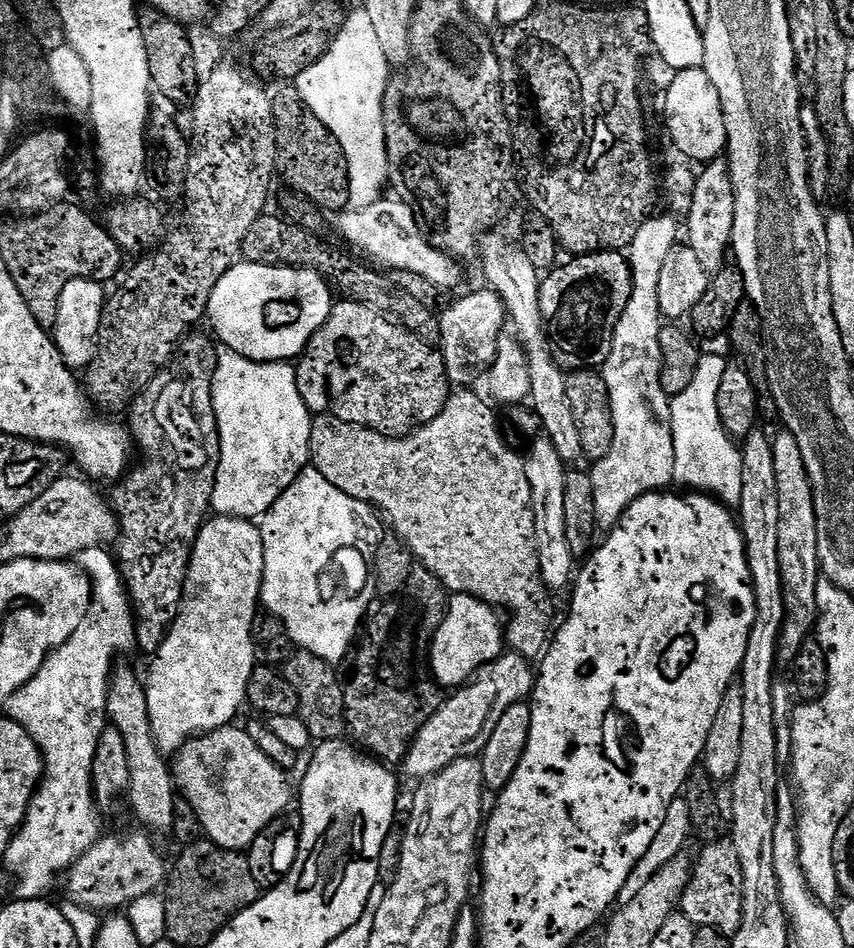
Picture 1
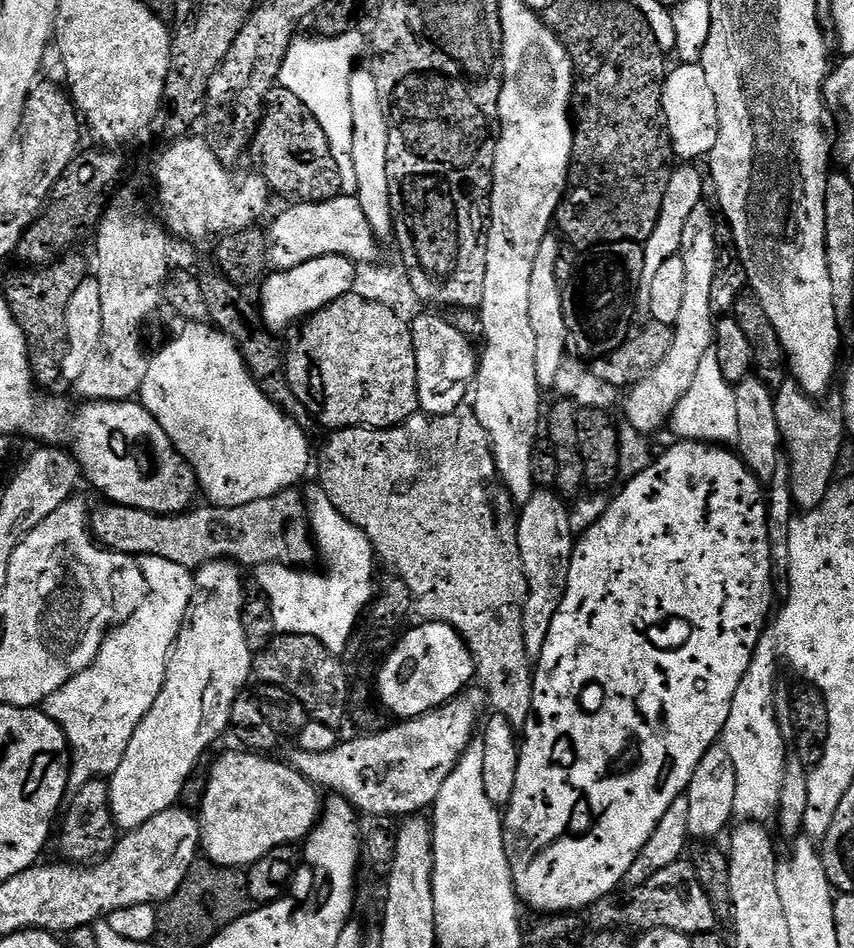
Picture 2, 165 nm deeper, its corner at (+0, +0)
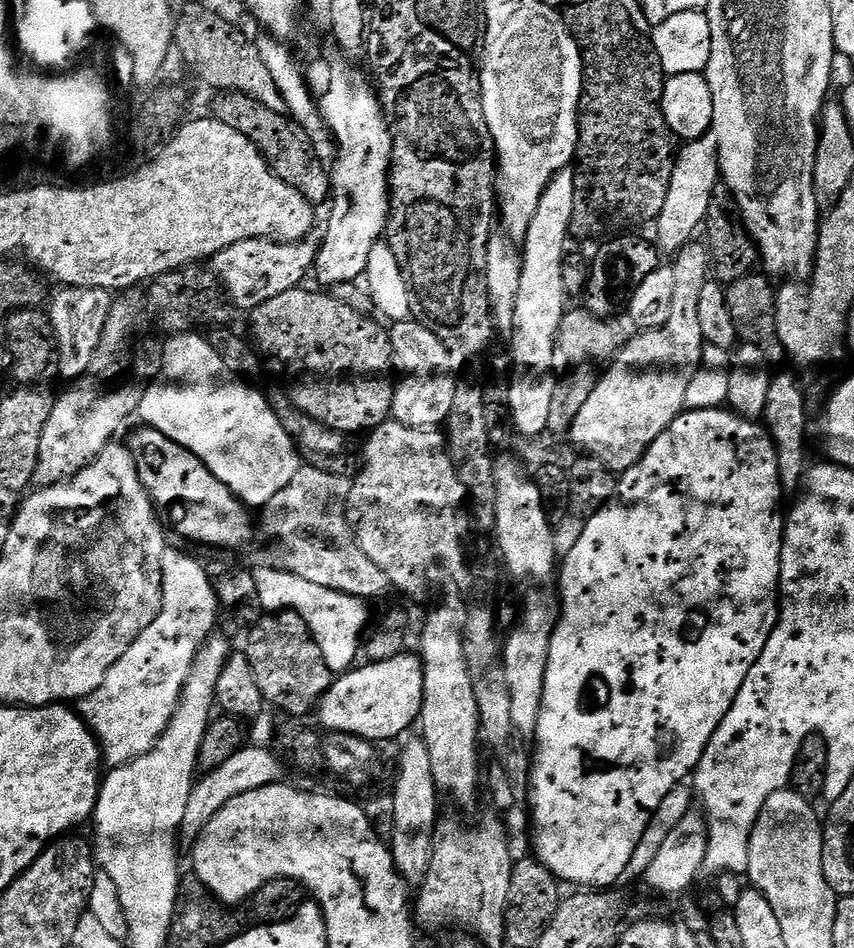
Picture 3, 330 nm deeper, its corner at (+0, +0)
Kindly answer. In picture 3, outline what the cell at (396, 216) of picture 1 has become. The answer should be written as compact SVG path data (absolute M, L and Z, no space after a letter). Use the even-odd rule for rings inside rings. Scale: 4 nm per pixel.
M272 238L243 240L226 246L226 250L214 257L214 271L229 301L237 309L251 310L262 302L270 302L270 298L278 298L278 294L286 294L286 290L301 287L305 283L304 275L313 271L317 255L317 245L312 242L281 244Z

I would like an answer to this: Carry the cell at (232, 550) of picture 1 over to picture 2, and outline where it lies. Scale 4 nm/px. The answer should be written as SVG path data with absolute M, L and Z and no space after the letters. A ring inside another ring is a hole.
M215 560L206 566L195 569L196 592L192 596L192 605L188 607L188 619L184 629L176 639L176 647L168 659L166 682L146 718L134 730L126 754L118 770L112 773L108 792L112 817L116 820L117 829L125 833L133 832L138 826L150 822L154 814L162 810L177 807L186 778L197 771L200 755L219 738L228 728L230 710L234 702L245 691L244 683L253 675L253 652L248 649L244 633L244 580L240 577L241 569L230 560Z

